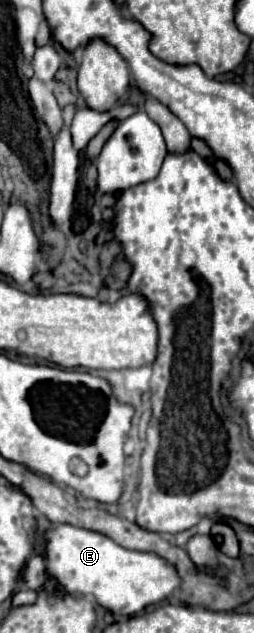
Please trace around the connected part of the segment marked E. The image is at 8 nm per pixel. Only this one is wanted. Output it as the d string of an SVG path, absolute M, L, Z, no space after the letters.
M52 525L44 531L44 561L48 575L70 595L92 595L98 605L112 613L134 615L148 605L160 603L180 585L176 569L158 555L136 555L110 537L74 525Z

